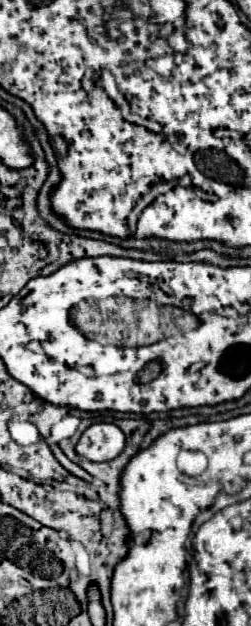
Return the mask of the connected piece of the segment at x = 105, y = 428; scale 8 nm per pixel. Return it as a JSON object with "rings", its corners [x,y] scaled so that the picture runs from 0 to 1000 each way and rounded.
{"rings":[[[371,677],[355,681],[315,706],[307,706],[307,725],[339,728],[363,738],[418,738],[450,735],[458,728],[482,725],[498,716],[498,696],[458,677]]]}

